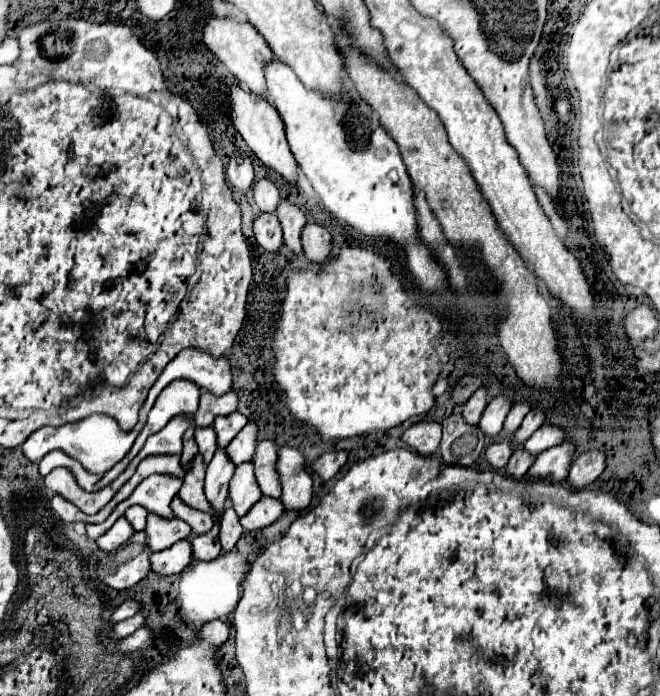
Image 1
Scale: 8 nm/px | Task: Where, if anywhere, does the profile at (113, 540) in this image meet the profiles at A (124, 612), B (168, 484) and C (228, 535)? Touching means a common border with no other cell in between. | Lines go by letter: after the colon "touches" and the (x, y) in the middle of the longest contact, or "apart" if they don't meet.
A: apart
B: touches (109, 527)
C: apart

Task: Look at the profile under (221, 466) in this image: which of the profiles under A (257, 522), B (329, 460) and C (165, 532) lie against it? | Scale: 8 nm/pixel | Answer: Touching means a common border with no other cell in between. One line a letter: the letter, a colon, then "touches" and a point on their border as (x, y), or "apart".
A: apart
B: apart
C: apart

